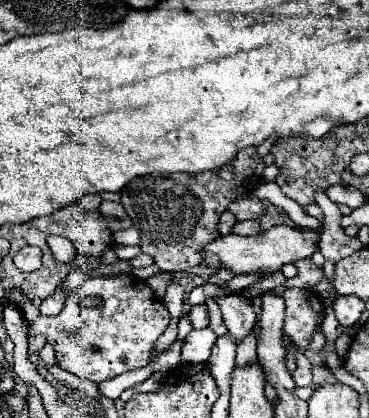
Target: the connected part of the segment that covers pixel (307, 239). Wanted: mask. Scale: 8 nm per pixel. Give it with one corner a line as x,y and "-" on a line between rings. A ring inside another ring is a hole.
279,225
271,227
259,235
253,237
241,237
241,235
221,235
205,245
203,249
203,265
213,269
231,269
235,275
249,273
249,271
261,271
263,275
271,275
273,271
279,271
285,263
295,263
299,259
311,257
317,249
319,233
301,229
301,227
289,227

